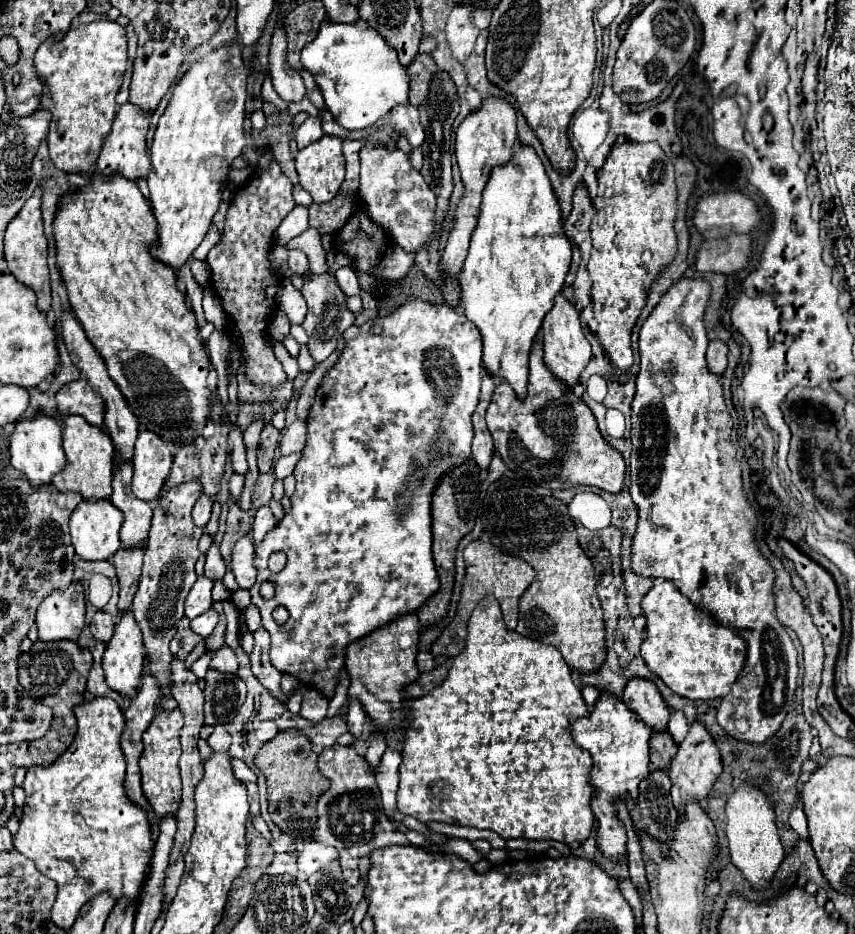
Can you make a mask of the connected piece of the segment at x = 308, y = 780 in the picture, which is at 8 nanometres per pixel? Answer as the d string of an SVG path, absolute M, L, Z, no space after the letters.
M278 731L274 739L266 741L254 757L256 767L264 773L268 783L268 811L272 821L292 839L310 837L316 825L316 801L328 789L330 779L324 777L316 765L318 755L312 751L310 739L302 731Z

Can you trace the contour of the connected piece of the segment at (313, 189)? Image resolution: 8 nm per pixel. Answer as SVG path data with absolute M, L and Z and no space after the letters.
M322 135L312 145L300 149L296 155L296 171L300 185L312 195L316 203L336 197L338 187L344 181L342 139Z

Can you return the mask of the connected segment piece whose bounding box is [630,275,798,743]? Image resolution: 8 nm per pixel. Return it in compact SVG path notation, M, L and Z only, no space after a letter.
M680 277L658 301L658 305L654 307L654 311L648 315L648 319L644 321L642 329L640 329L640 373L636 377L636 395L632 401L632 457L630 457L630 477L632 477L632 485L630 485L630 495L638 507L638 529L634 535L634 543L632 543L632 569L634 573L642 575L642 577L662 577L662 579L670 579L678 585L678 589L690 597L690 601L694 601L700 609L704 609L706 613L712 613L722 625L732 625L734 629L750 629L752 635L746 637L748 643L748 657L746 657L746 665L742 669L742 673L738 675L736 683L732 683L732 691L722 699L722 705L718 709L718 723L720 727L730 733L732 737L740 739L740 741L752 741L752 743L764 743L768 737L772 737L778 727L782 725L788 709L794 703L794 689L796 689L796 677L798 677L798 653L796 647L792 643L792 639L788 637L788 633L784 631L784 627L778 623L776 615L774 615L774 597L772 597L772 585L774 585L774 571L770 567L770 563L762 557L762 553L758 551L756 543L754 543L754 529L756 529L756 513L750 507L744 491L742 491L742 475L740 475L740 465L736 461L736 451L730 443L730 433L732 433L732 417L726 409L724 403L724 393L722 393L722 385L720 385L720 375L710 373L708 365L706 365L706 347L708 347L708 333L706 333L706 325L704 325L704 311L706 305L710 301L710 285L706 279L698 279L698 277Z

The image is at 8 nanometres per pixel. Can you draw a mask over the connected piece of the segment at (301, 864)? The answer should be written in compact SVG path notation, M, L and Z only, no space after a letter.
M308 843L304 851L298 855L298 871L304 879L320 871L322 867L338 861L338 851L334 847L326 847L320 843Z

